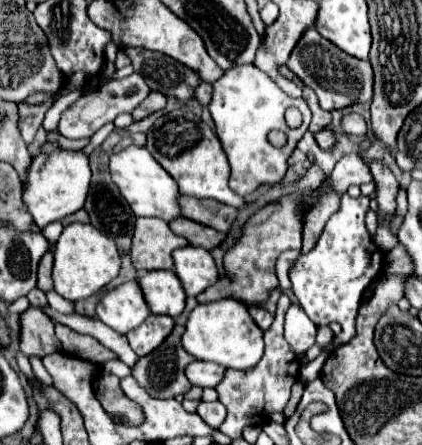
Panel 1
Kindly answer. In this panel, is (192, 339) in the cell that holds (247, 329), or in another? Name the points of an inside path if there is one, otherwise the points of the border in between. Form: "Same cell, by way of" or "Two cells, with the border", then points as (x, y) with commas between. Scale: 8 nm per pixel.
Same cell, by way of (219, 346)

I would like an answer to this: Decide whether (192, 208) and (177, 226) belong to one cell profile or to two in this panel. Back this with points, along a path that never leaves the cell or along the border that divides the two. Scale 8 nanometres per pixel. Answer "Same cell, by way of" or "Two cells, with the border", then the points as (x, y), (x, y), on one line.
Two cells, with the border (182, 215), (189, 220), (194, 220), (199, 222), (199, 224), (210, 226), (219, 232), (226, 233)

